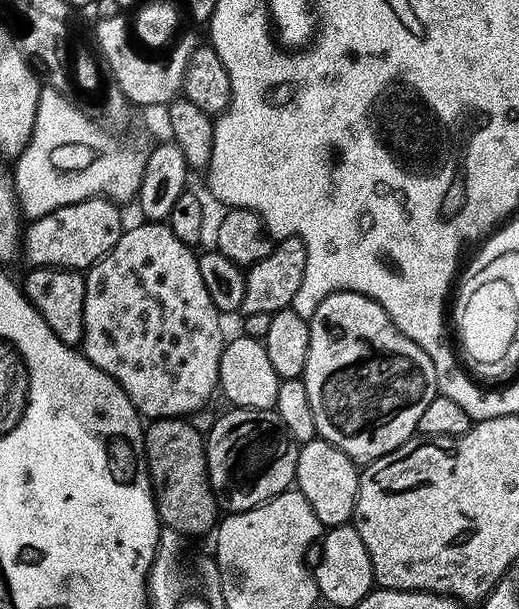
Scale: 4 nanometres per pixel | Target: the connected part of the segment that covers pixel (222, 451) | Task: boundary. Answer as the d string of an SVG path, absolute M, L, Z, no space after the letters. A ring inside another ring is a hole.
M238 409L228 410L213 426L207 429L205 454L209 464L209 482L213 488L213 494L217 497L218 506L226 514L242 513L251 507L259 507L272 497L284 493L294 484L297 475L297 451L298 442L283 427L283 419L273 409Z

